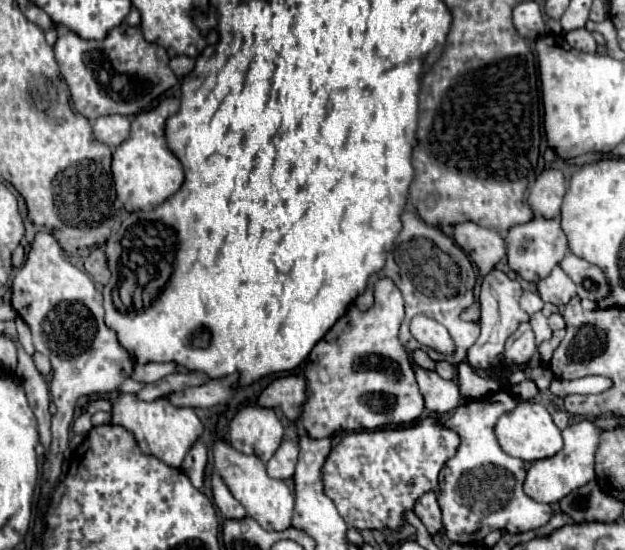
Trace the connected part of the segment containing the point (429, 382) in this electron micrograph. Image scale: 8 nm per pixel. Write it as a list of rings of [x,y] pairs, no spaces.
[[[415,365],[415,377],[429,413],[445,415],[463,403],[461,389],[455,381],[445,381],[435,371],[425,371],[417,365]]]

